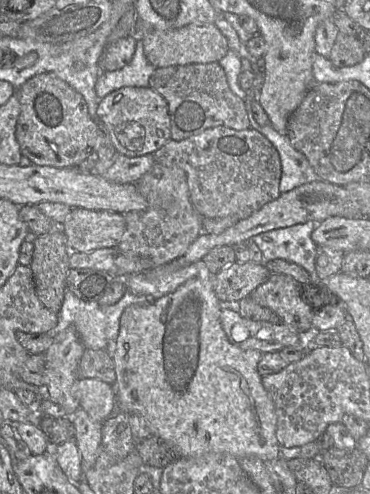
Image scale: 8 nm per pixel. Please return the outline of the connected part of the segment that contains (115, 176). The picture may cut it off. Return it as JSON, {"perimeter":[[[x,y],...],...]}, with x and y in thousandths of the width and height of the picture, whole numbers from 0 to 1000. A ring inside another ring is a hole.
{"perimeter":[[[319,312],[303,334],[278,352],[268,354],[297,368],[319,372],[365,372],[416,332],[414,314],[343,318]]]}

